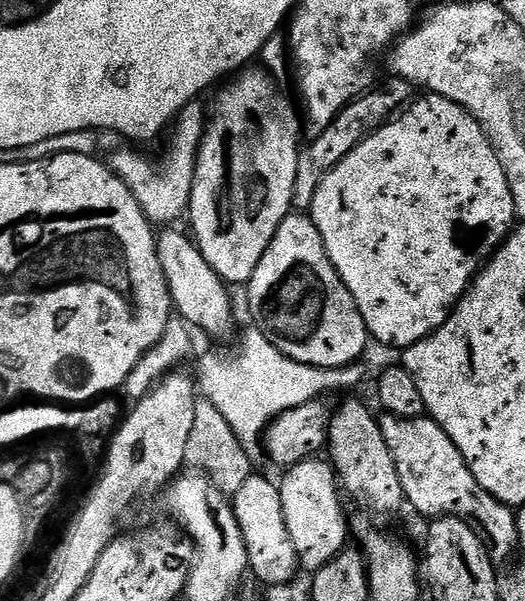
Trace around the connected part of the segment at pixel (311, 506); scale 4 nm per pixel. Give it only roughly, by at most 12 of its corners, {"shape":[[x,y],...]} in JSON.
{"shape":[[326,459],[285,470],[280,503],[313,575],[347,548],[340,482]]}

